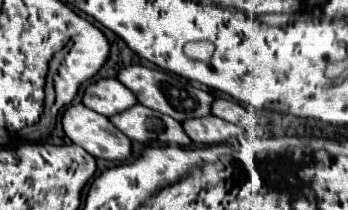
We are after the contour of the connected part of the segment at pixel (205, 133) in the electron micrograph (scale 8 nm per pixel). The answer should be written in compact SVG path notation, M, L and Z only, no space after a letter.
M212 114L202 116L202 118L188 118L182 122L182 128L192 142L206 144L206 146L236 138L236 126L216 118Z

